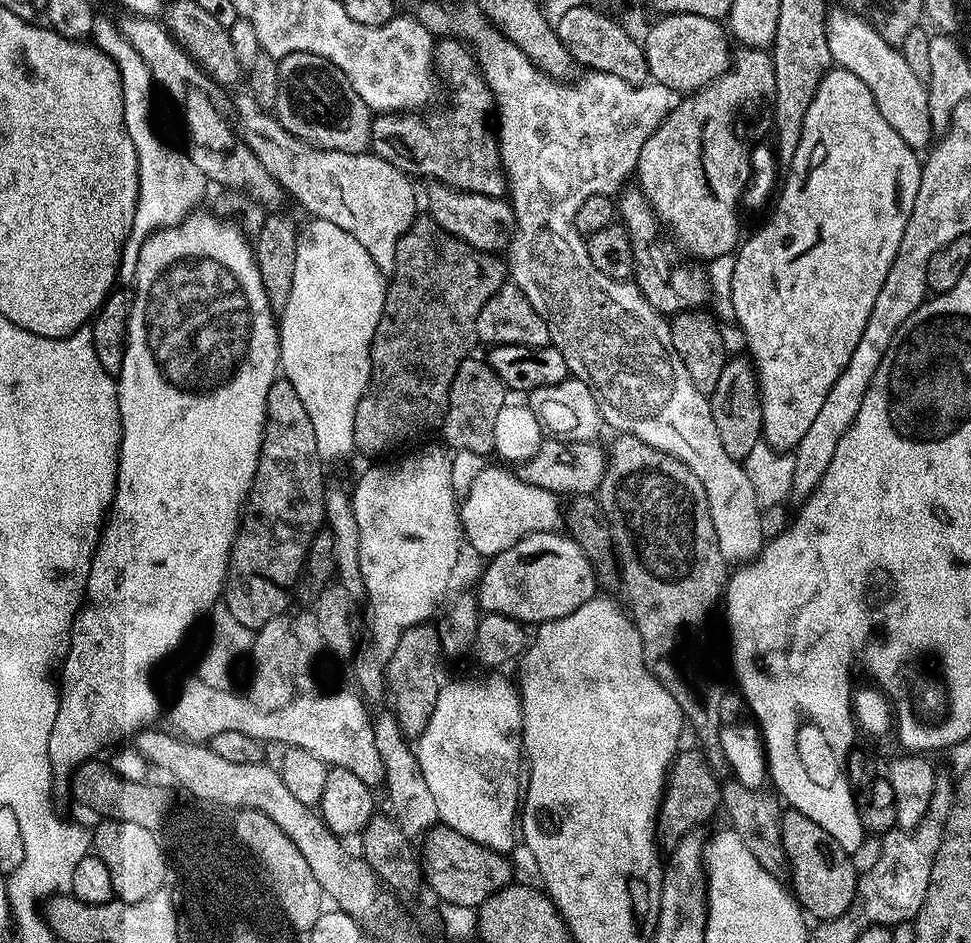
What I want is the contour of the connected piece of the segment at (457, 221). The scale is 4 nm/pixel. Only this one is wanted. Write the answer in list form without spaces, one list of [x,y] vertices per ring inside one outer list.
[[[437,182],[429,183],[427,186],[429,187],[427,215],[435,224],[442,226],[444,232],[483,252],[496,254],[507,249],[508,241],[516,230],[516,219],[512,213],[511,203],[507,199],[460,192],[456,188],[451,188],[449,184]]]

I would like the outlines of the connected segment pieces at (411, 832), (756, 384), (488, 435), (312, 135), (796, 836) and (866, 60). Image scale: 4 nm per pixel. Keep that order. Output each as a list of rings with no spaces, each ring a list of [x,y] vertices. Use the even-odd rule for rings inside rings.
[[[390,710],[376,714],[373,719],[373,728],[375,730],[375,745],[378,747],[378,752],[382,756],[384,766],[384,790],[388,792],[388,798],[392,804],[392,814],[400,829],[411,840],[423,837],[429,829],[435,827],[439,821],[437,814],[437,806],[434,798],[431,797],[430,790],[427,788],[426,778],[422,775],[422,768],[418,764],[415,749],[409,744],[409,741],[404,739],[401,734],[401,728],[398,726],[395,713]]]
[[[733,355],[724,363],[724,369],[718,378],[718,386],[710,393],[712,402],[712,413],[714,414],[714,426],[718,426],[718,438],[722,438],[722,446],[726,452],[733,456],[735,460],[743,462],[750,450],[762,441],[764,431],[764,419],[762,418],[762,406],[760,405],[760,382],[756,374],[756,369],[747,355]]]
[[[469,358],[458,366],[458,374],[454,374],[454,382],[450,386],[448,409],[444,415],[442,433],[443,443],[449,449],[461,448],[464,452],[473,452],[476,456],[491,453],[495,446],[494,426],[497,425],[498,412],[506,403],[506,389],[502,378],[494,374],[487,359]]]
[[[295,52],[280,59],[278,92],[274,103],[277,122],[290,134],[312,144],[335,152],[358,154],[372,147],[372,109],[358,98],[358,90],[350,86],[346,74],[318,54]]]
[[[788,810],[780,817],[782,846],[786,850],[791,889],[801,909],[809,917],[817,916],[823,922],[838,918],[854,902],[858,873],[852,865],[852,857],[818,822],[810,822],[806,814]]]
[[[843,6],[828,9],[826,42],[830,46],[833,65],[850,70],[850,74],[858,74],[858,78],[866,82],[866,90],[874,94],[874,102],[878,102],[882,118],[886,118],[886,122],[902,134],[910,147],[927,149],[934,140],[928,90],[925,81],[910,70],[910,62],[906,62],[903,51],[897,45],[886,42],[886,38],[882,38],[882,34],[878,34],[878,30],[874,30],[874,26],[870,26],[864,17]]]

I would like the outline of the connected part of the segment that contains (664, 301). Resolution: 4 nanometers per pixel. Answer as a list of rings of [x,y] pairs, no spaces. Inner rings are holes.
[[[628,186],[619,193],[618,220],[630,234],[632,253],[636,259],[634,282],[640,287],[650,306],[654,306],[662,314],[675,314],[700,310],[705,307],[704,303],[709,303],[710,289],[705,265],[700,262],[672,265],[672,256],[668,253],[667,246],[660,241],[662,225],[639,187]]]

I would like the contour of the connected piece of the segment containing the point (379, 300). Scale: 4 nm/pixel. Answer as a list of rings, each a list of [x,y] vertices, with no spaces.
[[[313,219],[311,223],[312,225],[305,232],[303,229],[302,235],[299,237],[294,258],[294,278],[290,286],[290,298],[286,298],[284,307],[278,316],[280,329],[279,371],[282,373],[283,379],[288,380],[290,386],[294,386],[298,398],[302,398],[302,406],[306,406],[306,414],[310,414],[310,422],[314,426],[318,454],[321,461],[329,462],[328,460],[338,460],[342,456],[353,455],[356,446],[354,442],[354,414],[358,410],[358,402],[362,398],[362,394],[368,388],[368,379],[372,373],[372,339],[374,338],[374,330],[378,326],[378,318],[382,318],[382,306],[388,293],[388,285],[385,273],[378,270],[374,258],[370,258],[366,254],[366,246],[362,246],[362,242],[358,242],[358,238],[354,238],[354,234],[342,230],[342,226],[334,226],[334,222]]]

